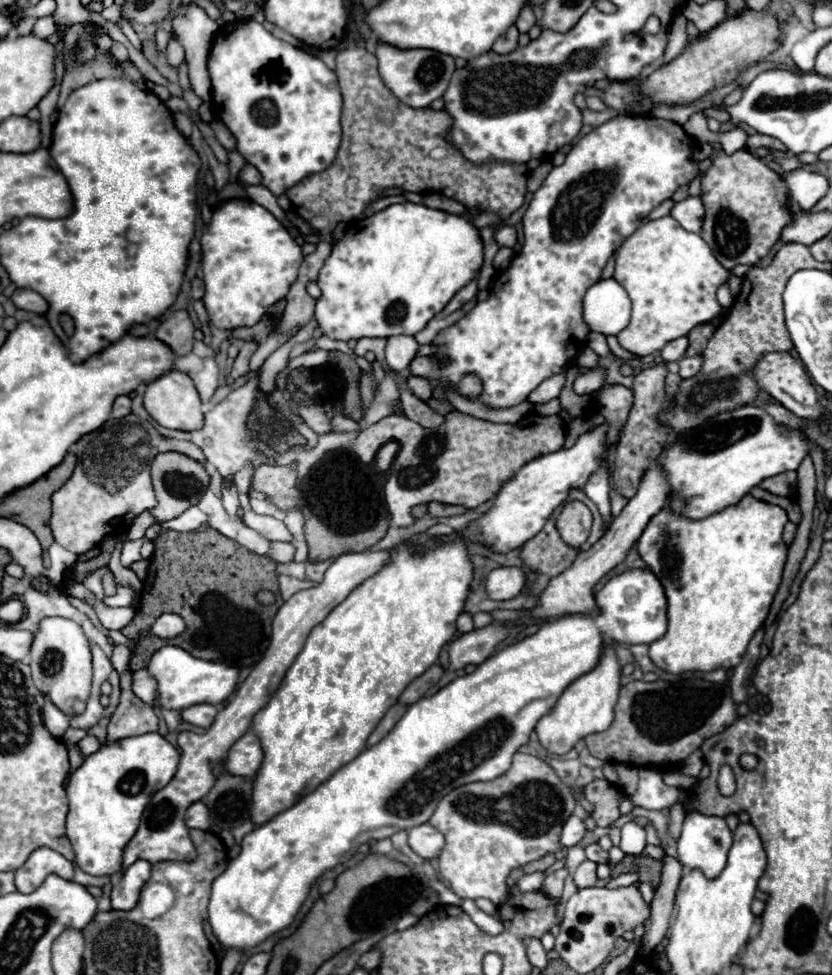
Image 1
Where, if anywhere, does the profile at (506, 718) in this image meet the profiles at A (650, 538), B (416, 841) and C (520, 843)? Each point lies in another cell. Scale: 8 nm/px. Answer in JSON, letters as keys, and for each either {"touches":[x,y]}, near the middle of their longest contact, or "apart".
{"A":{"touches":[666,601]},"B":{"touches":[417,825]},"C":{"touches":[472,782]}}

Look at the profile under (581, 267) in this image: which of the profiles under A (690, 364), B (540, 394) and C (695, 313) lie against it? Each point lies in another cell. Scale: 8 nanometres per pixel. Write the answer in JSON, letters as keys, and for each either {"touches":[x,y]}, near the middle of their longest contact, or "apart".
{"A":"apart","B":{"touches":[542,381]},"C":{"touches":[630,234]}}

